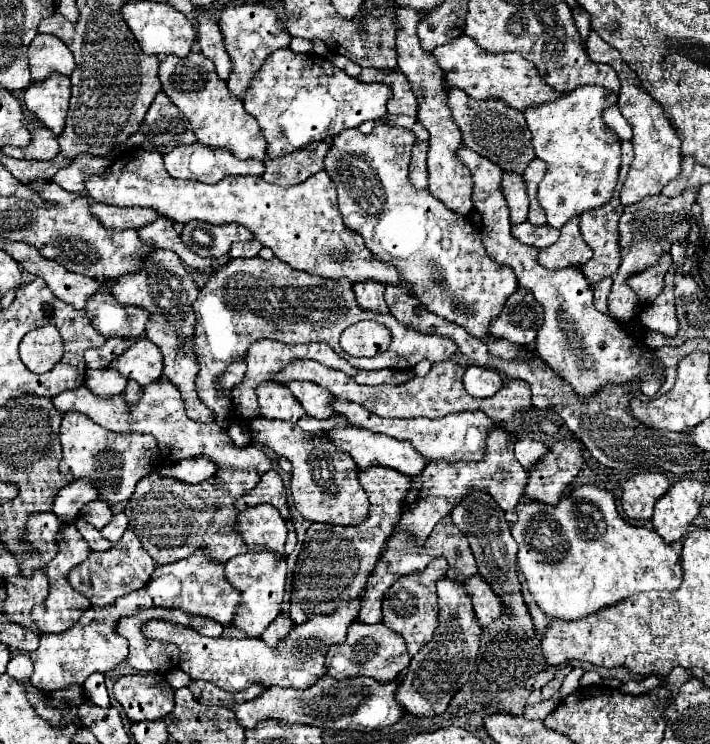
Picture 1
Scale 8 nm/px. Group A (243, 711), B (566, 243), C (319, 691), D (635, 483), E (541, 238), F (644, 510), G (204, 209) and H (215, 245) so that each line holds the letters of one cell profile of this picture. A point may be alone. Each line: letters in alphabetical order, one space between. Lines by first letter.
A C
B
D F
E
G
H

